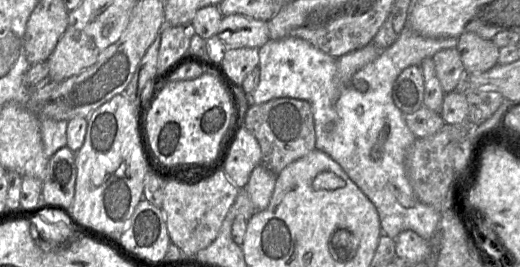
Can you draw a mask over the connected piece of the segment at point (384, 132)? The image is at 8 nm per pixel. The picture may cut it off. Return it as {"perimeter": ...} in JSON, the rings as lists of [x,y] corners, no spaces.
{"perimeter":[[[407,24],[394,44],[382,50],[373,62],[356,72],[349,83],[342,84],[337,73],[336,59],[314,47],[310,42],[293,37],[269,40],[259,48],[260,81],[250,95],[251,103],[260,105],[276,98],[295,98],[309,102],[314,118],[316,149],[335,160],[375,205],[383,235],[396,239],[401,232],[412,230],[424,240],[430,241],[438,231],[441,213],[438,209],[420,202],[408,180],[406,156],[416,137],[408,128],[404,114],[393,101],[392,88],[395,80],[405,68],[420,65],[424,59],[432,58],[440,50],[456,48],[457,43],[456,37],[422,36]]]}

